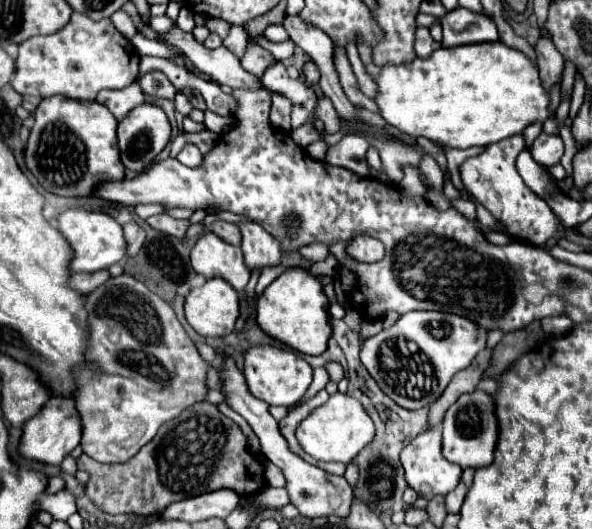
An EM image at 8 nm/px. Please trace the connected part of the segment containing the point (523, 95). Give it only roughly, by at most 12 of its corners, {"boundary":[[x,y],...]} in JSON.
{"boundary":[[503,42],[381,66],[375,104],[411,138],[491,146],[561,86]]}

